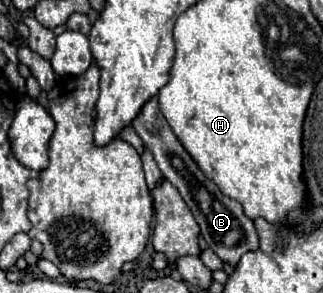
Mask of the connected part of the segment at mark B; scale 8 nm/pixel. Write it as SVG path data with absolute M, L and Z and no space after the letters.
M150 99L140 115L134 119L132 127L144 141L144 145L152 151L154 161L158 163L162 175L180 191L182 199L190 207L202 237L206 239L208 247L228 265L236 267L240 257L252 249L258 249L258 233L254 229L252 219L248 219L242 211L242 205L218 191L218 187L200 171L200 167L194 163L194 159L188 155L188 151L182 147L182 143L176 139L174 131L170 129L168 121L158 109L158 99Z

